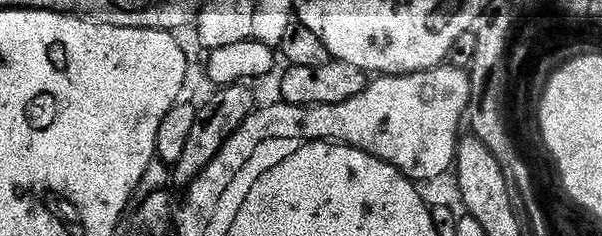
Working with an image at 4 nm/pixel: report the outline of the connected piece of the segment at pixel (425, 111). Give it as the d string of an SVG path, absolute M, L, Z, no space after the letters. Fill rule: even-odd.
M440 67L418 73L407 81L382 81L375 89L361 90L355 97L336 105L315 105L315 113L311 113L311 105L288 105L286 103L271 103L271 113L255 111L247 118L247 133L243 137L231 137L231 149L239 145L239 141L251 141L251 133L271 133L276 137L292 139L332 141L339 139L341 145L349 145L368 153L371 157L391 163L395 168L401 168L409 179L433 179L444 176L452 168L455 160L457 134L455 128L464 120L467 111L467 101L471 95L470 76L459 69Z

